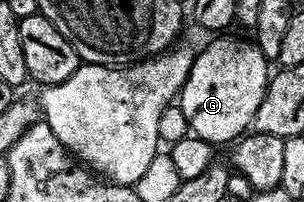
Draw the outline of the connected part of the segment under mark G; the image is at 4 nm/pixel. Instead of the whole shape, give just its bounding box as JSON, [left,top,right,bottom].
[178,35,270,147]

